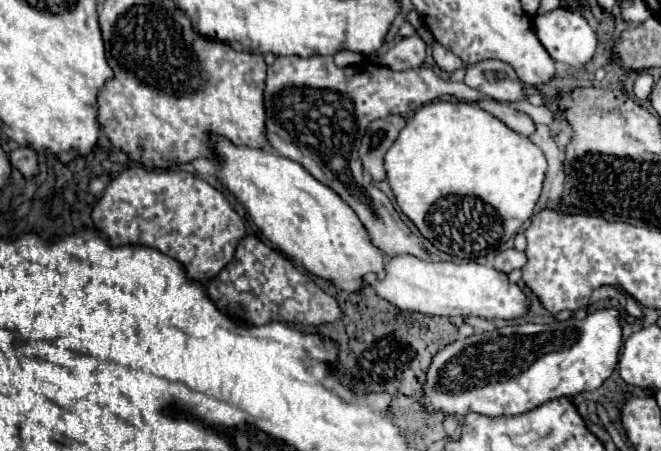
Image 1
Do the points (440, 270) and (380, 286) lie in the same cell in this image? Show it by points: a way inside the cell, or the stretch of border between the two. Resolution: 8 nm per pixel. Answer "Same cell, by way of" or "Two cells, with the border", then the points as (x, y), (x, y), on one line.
Same cell, by way of (409, 271)

